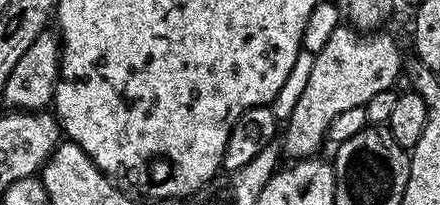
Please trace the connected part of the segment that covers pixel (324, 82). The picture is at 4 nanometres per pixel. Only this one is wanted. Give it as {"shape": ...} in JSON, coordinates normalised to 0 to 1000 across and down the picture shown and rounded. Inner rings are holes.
{"shape":[[[777,112],[745,210],[714,263],[709,351],[700,361],[700,410],[664,522],[664,561],[648,576],[645,624],[636,649],[643,751],[659,776],[693,776],[725,741],[732,688],[743,683],[750,605],[764,561],[793,541],[811,512],[832,517],[845,463],[882,444],[902,420],[907,376],[918,356],[918,273],[905,200],[877,151],[850,151],[839,171],[818,171],[816,146]]]}

